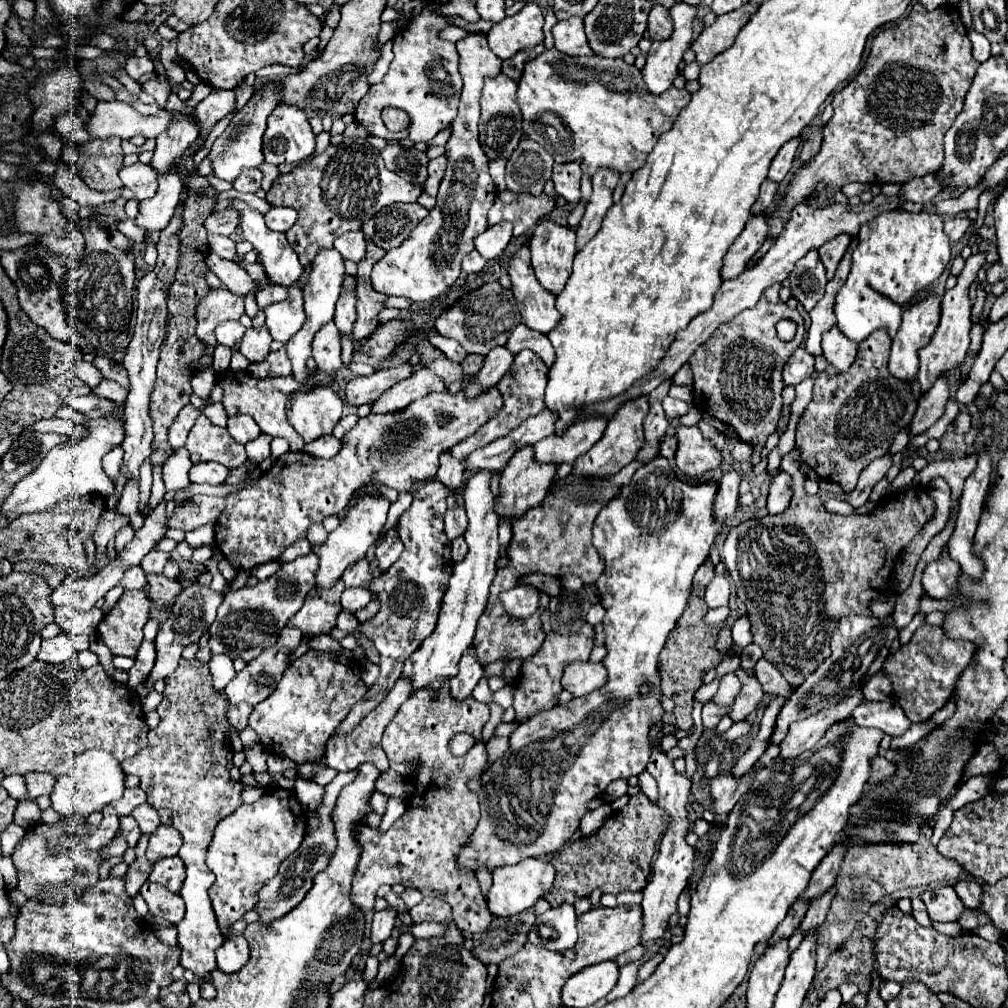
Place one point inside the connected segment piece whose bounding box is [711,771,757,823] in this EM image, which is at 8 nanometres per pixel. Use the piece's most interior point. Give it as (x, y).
(726, 791)

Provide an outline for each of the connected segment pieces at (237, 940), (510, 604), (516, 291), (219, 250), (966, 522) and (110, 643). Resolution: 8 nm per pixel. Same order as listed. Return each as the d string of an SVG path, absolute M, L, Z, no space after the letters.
M235 935L227 939L219 949L217 949L217 967L223 973L237 973L249 959L249 945L247 939L241 935Z
M513 587L499 593L505 611L513 619L527 619L539 607L539 593L535 587Z
M521 245L521 249L511 257L509 277L513 283L513 297L523 315L523 323L547 335L559 323L561 315L555 307L555 295L551 295L551 291L543 291L543 287L539 287L539 281L535 279L527 245Z
M209 235L209 247L211 247L213 253L217 253L219 257L229 259L229 261L233 261L235 255L237 255L235 243L229 237L223 237L223 235Z
M979 453L979 461L977 461L977 467L975 471L967 477L965 481L965 489L963 489L963 495L959 499L959 515L957 515L957 523L955 523L955 529L953 529L953 535L947 543L949 547L949 555L951 559L955 559L959 565L961 565L961 571L967 575L967 577L975 577L979 579L985 571L983 567L983 559L975 553L973 549L973 537L975 537L975 531L977 531L977 525L981 521L981 515L985 511L985 501L987 501L987 493L989 493L989 483L991 483L991 457L987 453Z
M143 589L123 591L113 609L103 617L97 633L113 655L135 657L143 641L143 625L149 619L151 601Z

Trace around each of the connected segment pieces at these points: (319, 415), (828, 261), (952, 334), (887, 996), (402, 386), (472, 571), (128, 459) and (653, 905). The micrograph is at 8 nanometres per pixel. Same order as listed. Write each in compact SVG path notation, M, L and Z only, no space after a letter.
M309 387L305 393L295 393L291 395L291 399L287 399L289 423L305 439L305 443L329 435L339 423L341 411L343 411L343 401L337 397L337 393L331 393L331 387Z
M837 235L835 239L829 239L827 243L823 243L823 247L819 249L819 255L821 255L821 261L823 265L827 267L827 277L831 279L841 257L845 255L847 247L851 243L851 237L849 235Z
M983 251L973 253L973 255L965 261L963 271L959 273L957 285L955 285L953 289L945 291L945 295L943 295L939 327L937 327L935 335L931 337L931 341L929 341L923 349L919 349L921 367L919 367L917 381L921 383L921 391L923 391L923 393L933 385L933 381L937 379L937 375L947 373L949 369L961 365L963 359L965 359L965 353L967 353L967 349L969 349L969 331L971 331L971 327L973 327L973 321L971 321L973 301L971 301L969 289L971 289L971 285L973 285L975 279L977 279L977 271L979 271L983 265L985 265L985 253L983 253Z
M883 981L881 983L881 989L879 989L879 995L885 999L885 1001L891 1001L895 999L895 995L899 995L901 991L901 985L895 983L895 981Z
M417 369L409 379L399 381L395 387L385 391L373 405L371 413L387 413L405 409L415 399L421 399L433 391L443 391L443 381L431 369Z
M477 471L467 479L467 485L463 489L465 509L469 527L465 531L465 539L469 545L469 553L463 561L455 563L453 575L449 579L449 587L443 597L441 613L435 631L421 643L419 651L415 651L407 661L403 669L403 677L409 677L413 681L413 689L421 687L441 687L445 679L451 679L457 675L457 663L463 655L463 651L473 643L475 627L479 617L483 615L489 599L489 587L497 573L497 559L499 559L499 541L497 541L497 525L499 519L493 511L493 493L489 489L491 471Z
M183 201L175 209L175 215L171 223L161 231L159 243L157 243L157 265L139 281L137 285L137 325L133 339L127 347L123 365L129 371L129 381L131 381L131 391L129 397L123 405L123 419L125 419L125 439L123 439L123 449L125 449L125 459L123 463L127 465L129 479L139 477L139 465L143 463L145 457L151 455L151 441L153 441L153 425L151 425L151 415L149 415L149 403L151 403L151 391L155 389L155 379L157 379L157 363L159 363L159 349L163 345L165 333L167 333L167 289L175 281L175 267L179 267L179 227L183 227Z
M651 753L651 761L647 765L647 771L655 777L657 785L659 785L659 801L657 805L667 811L667 815L671 815L671 823L667 825L667 831L661 839L661 845L659 845L659 855L653 863L653 877L649 881L649 885L643 889L643 937L641 937L641 943L647 945L649 951L655 951L657 953L657 945L653 945L655 939L663 937L663 929L669 921L669 917L677 911L677 899L679 895L683 893L691 873L693 873L693 859L695 859L695 849L685 841L689 829L691 829L691 821L689 821L689 811L687 811L687 803L689 803L689 787L691 787L691 781L685 777L685 775L679 775L679 773L673 773L673 775L667 775L665 773L665 765L657 763L655 761L655 753Z

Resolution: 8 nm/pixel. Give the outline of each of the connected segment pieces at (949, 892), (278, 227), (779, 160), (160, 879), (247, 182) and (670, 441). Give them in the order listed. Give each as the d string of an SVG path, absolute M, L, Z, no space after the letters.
M949 885L929 889L921 893L921 899L927 905L931 921L957 921L959 915L965 911L963 901L959 899L959 895L955 895L955 889Z
M271 207L265 213L265 223L271 231L287 231L297 221L297 213L293 209L279 209Z
M795 137L791 143L785 143L785 145L779 149L779 153L775 155L775 159L773 159L773 163L771 163L769 179L777 181L777 183L781 183L781 181L785 179L785 175L787 175L789 169L791 169L793 157L795 157L795 153L797 153L801 141L803 141L801 137Z
M167 857L167 859L155 861L149 875L149 881L161 883L171 891L179 891L183 879L185 879L185 867L179 857Z
M247 169L235 179L233 187L241 193L255 193L257 189L261 189L261 179L263 179L263 173L259 169Z
M667 435L667 437L661 441L659 453L661 453L667 461L673 461L675 451L677 451L677 439L675 439L675 435Z

